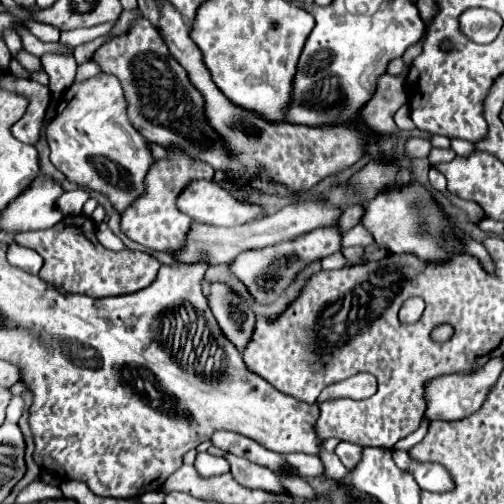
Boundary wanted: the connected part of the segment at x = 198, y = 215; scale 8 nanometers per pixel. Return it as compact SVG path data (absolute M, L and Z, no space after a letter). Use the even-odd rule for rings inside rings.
M190 181L184 193L176 197L176 207L194 221L216 227L236 227L262 213L256 205L238 201L214 181Z

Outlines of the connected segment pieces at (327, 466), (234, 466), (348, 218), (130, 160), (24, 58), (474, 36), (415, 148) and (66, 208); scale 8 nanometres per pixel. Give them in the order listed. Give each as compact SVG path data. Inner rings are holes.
M320 451L320 459L322 459L322 465L324 465L324 471L326 473L334 473L332 479L340 482L345 476L350 473L346 467L342 464L342 461L334 455L334 451Z
M226 453L224 459L230 463L232 475L240 485L248 489L264 489L274 493L282 491L278 475L270 469L264 469L264 465L252 465L252 461L244 461L244 457L236 457L232 453Z
M354 205L354 207L346 209L344 215L342 215L342 217L338 219L338 223L336 223L336 227L340 229L340 233L346 233L346 231L352 229L354 225L358 225L362 213L364 213L364 211L360 211L360 205Z
M96 75L84 83L76 83L62 95L56 117L48 123L46 139L50 145L50 161L52 165L66 175L66 179L74 185L88 187L94 191L100 191L110 199L110 203L116 207L118 213L122 213L138 195L144 191L144 175L148 167L154 163L146 139L130 125L126 117L126 101L120 87L120 81L114 75Z
M18 51L14 57L16 57L18 63L22 63L24 69L28 69L28 71L34 71L34 69L40 69L40 67L42 67L42 65L40 65L40 59L34 57L34 55L30 55L30 53L26 53L26 51Z
M466 9L460 15L460 31L476 43L494 41L496 35L500 33L500 27L502 27L502 21L498 15L484 15L484 13L490 13L490 11Z
M408 137L404 143L404 157L408 159L420 159L420 157L428 157L432 145L428 139L422 137Z
M72 189L66 191L60 199L58 199L58 209L64 215L80 215L82 213L82 205L88 201L88 191L84 189Z

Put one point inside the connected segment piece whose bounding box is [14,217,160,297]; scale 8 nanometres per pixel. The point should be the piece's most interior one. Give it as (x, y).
(74, 261)

